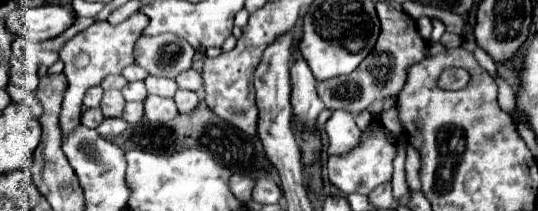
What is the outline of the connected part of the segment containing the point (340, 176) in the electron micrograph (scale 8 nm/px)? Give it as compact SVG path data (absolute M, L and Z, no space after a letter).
M379 121L371 123L371 129L375 133L363 135L363 143L361 143L359 149L351 151L349 155L333 155L333 157L329 157L329 165L327 165L329 179L331 179L331 183L335 187L345 194L368 194L375 187L381 185L381 183L391 181L391 175L393 175L393 157L395 157L395 143L389 141L385 133L381 133L383 125Z

